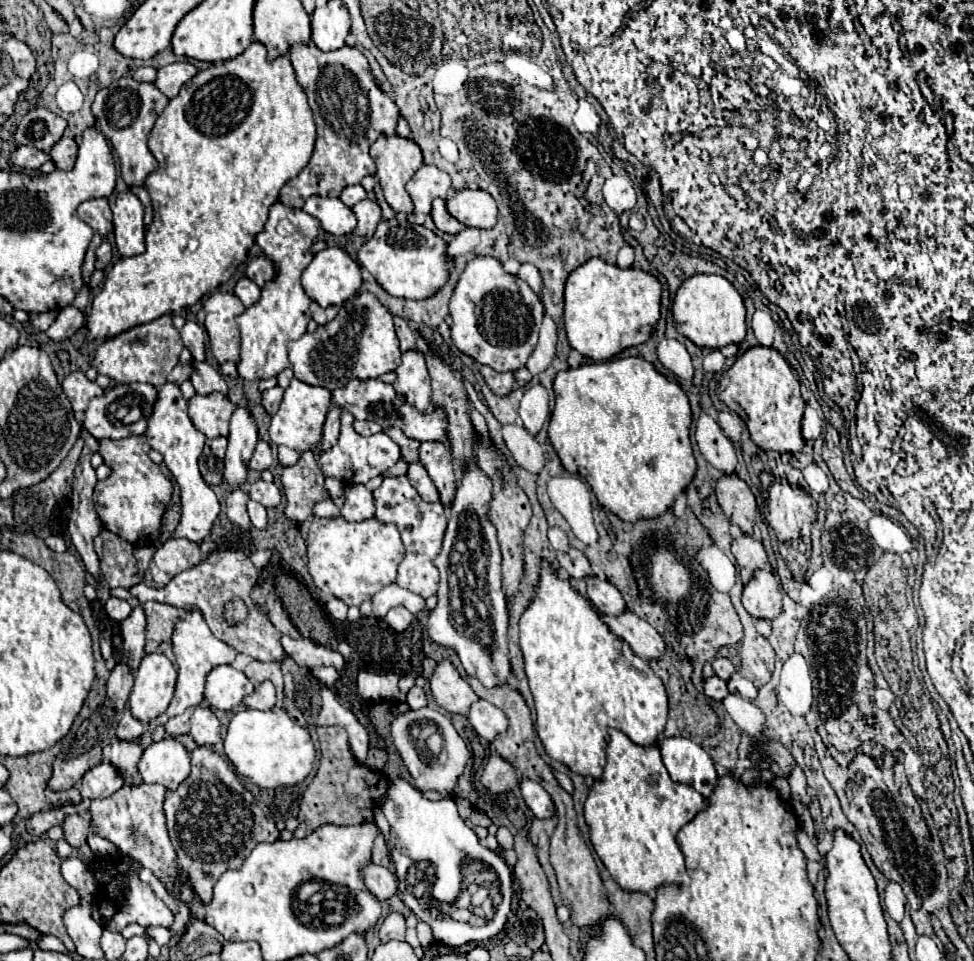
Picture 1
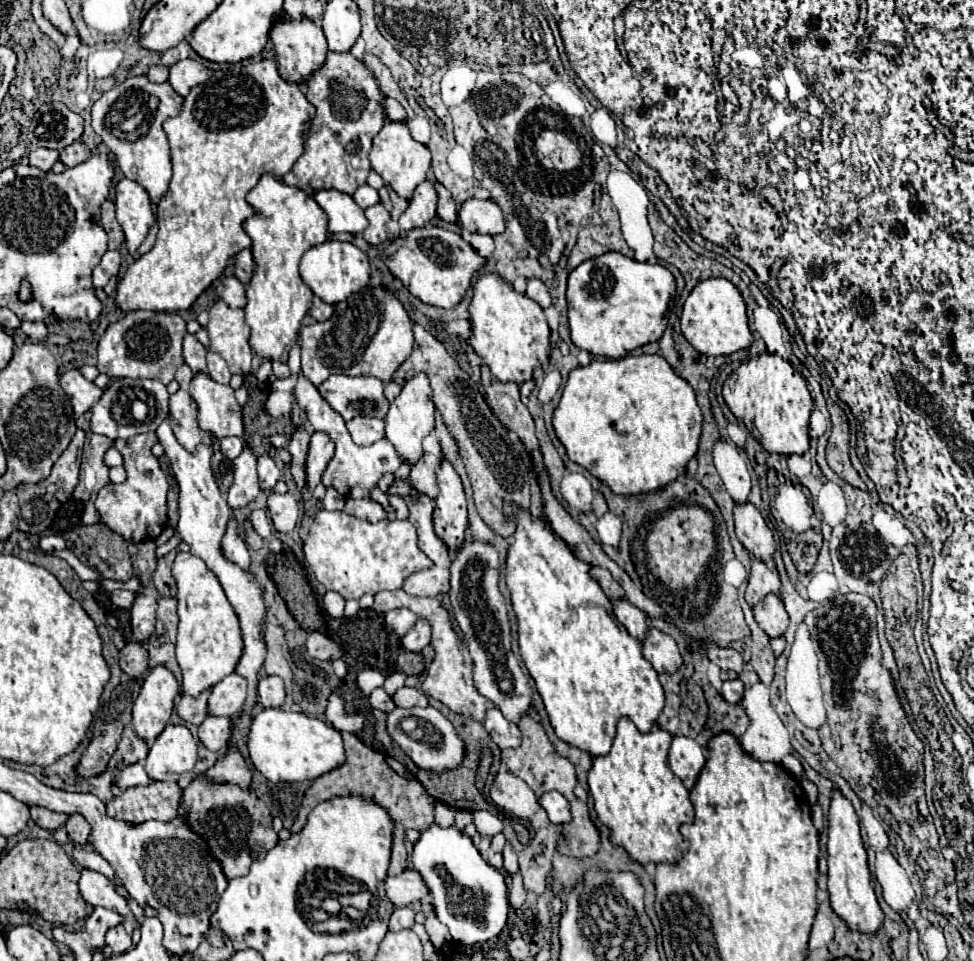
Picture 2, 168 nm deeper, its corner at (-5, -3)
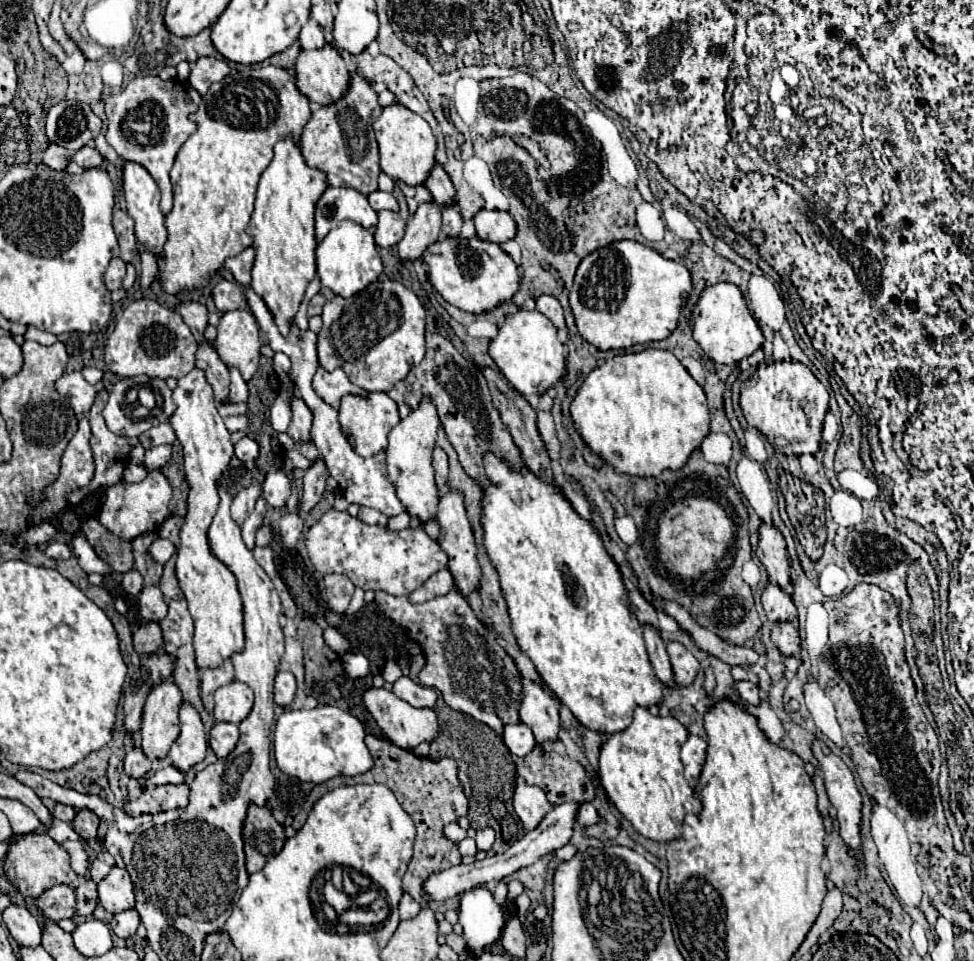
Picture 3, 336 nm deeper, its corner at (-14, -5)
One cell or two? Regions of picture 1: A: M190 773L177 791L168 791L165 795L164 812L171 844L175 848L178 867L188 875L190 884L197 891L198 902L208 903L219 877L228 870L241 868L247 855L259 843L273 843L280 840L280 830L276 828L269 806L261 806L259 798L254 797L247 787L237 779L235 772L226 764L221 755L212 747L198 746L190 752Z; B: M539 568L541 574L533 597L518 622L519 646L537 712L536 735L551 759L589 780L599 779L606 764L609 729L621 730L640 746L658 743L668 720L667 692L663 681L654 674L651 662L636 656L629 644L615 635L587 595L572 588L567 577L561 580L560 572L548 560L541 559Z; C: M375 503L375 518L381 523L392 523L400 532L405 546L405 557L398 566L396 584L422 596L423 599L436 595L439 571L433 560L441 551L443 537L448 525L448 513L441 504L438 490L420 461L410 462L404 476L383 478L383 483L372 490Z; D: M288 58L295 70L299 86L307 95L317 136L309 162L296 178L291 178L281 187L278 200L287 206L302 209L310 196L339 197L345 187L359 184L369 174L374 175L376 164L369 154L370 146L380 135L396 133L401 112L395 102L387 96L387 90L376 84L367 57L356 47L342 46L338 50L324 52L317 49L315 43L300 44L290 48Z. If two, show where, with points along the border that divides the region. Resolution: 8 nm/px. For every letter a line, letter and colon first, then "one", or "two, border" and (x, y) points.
A: one
B: one
C: two, border (406, 474), (410, 485), (423, 499), (429, 502), (439, 501)
D: one

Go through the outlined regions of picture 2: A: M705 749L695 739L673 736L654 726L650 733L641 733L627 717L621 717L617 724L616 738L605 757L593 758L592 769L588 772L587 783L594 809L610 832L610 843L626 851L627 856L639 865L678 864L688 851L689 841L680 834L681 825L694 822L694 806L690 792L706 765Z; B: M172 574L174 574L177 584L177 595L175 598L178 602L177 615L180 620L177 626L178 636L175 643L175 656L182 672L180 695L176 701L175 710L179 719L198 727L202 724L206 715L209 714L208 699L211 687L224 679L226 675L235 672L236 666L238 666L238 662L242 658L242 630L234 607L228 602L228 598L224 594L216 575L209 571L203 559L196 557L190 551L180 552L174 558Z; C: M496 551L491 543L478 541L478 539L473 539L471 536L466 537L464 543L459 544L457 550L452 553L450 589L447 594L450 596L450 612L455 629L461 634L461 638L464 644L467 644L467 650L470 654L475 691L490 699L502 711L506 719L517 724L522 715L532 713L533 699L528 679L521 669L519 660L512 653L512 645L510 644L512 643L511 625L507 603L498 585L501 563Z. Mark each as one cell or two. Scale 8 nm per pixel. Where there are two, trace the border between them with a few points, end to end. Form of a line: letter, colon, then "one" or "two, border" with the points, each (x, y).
A: two, border (673, 736), (666, 755), (669, 768), (689, 789)
B: two, border (210, 690), (206, 689), (195, 697), (180, 694)
C: one

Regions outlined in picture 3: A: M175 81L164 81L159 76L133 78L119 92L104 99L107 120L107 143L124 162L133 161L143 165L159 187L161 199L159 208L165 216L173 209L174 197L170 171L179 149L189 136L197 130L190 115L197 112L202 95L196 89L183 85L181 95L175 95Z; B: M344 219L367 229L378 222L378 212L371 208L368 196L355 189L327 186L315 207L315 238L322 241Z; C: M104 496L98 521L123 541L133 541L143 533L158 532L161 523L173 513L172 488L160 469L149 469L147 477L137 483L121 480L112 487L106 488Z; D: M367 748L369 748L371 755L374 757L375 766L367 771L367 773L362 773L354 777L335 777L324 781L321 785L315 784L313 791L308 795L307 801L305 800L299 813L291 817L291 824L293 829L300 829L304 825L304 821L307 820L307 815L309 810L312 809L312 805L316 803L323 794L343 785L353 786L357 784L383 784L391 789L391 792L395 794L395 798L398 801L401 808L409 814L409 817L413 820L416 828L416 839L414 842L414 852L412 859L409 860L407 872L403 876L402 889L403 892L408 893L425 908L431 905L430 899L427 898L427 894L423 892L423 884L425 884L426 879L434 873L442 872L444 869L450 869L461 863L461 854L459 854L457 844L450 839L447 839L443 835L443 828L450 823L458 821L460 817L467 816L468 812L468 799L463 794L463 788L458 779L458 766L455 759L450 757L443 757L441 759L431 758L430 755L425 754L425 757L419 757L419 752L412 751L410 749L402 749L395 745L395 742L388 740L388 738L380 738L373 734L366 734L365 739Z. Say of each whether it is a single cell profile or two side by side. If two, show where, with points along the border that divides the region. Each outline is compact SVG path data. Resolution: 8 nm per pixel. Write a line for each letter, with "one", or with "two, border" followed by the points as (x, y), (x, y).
A: one
B: one
C: one
D: one

